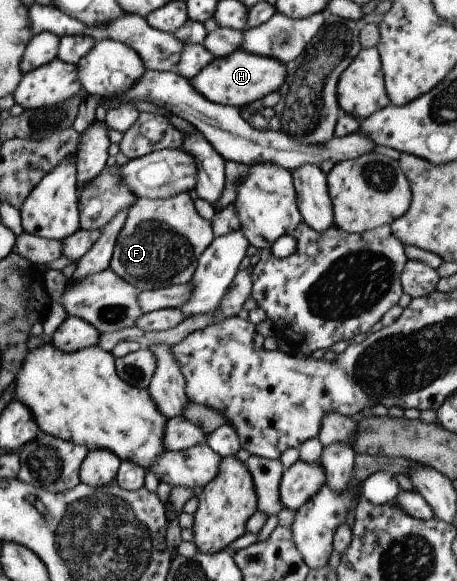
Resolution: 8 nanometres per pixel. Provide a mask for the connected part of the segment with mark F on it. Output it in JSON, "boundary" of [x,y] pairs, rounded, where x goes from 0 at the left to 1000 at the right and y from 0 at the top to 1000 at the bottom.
{"boundary":[[[411,330],[363,343],[300,341],[278,360],[271,387],[254,406],[239,461],[304,503],[339,499],[376,489],[405,489],[422,475],[438,437],[457,423],[466,408],[460,380],[446,379],[429,367],[422,343],[411,337]]]}

